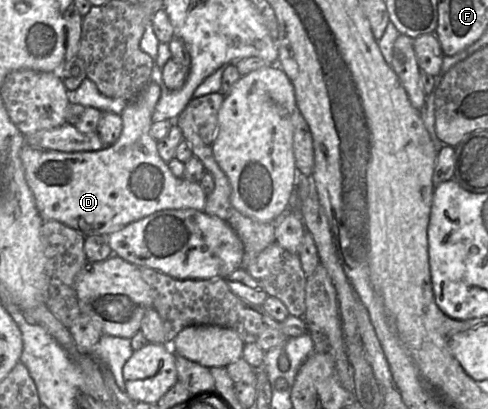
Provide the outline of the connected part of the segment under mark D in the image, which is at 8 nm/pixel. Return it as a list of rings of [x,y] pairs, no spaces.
[[[150,82],[123,110],[123,130],[117,142],[101,150],[61,152],[25,143],[20,158],[44,221],[59,221],[85,237],[108,236],[161,210],[204,210],[207,195],[200,183],[176,177],[161,159],[158,141],[150,134],[152,114],[160,96],[161,87]]]

